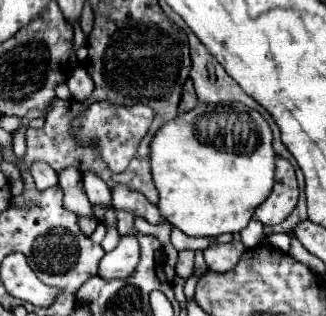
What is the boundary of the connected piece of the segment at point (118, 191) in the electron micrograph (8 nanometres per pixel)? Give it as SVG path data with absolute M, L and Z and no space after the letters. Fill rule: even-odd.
M112 186L112 206L118 210L134 212L134 214L142 216L144 220L148 220L150 224L160 222L158 206L150 204L144 198L144 194L136 192L136 190L128 190L128 186Z

